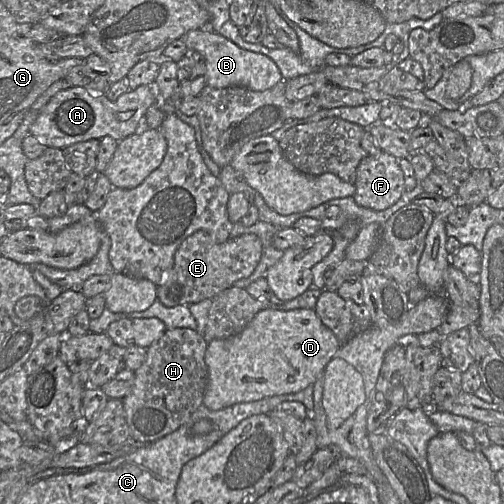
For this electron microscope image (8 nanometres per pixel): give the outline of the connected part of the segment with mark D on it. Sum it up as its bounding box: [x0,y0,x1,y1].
[202,309,340,411]

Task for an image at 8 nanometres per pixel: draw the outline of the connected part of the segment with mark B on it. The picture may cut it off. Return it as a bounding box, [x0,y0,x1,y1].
[181,29,283,91]

